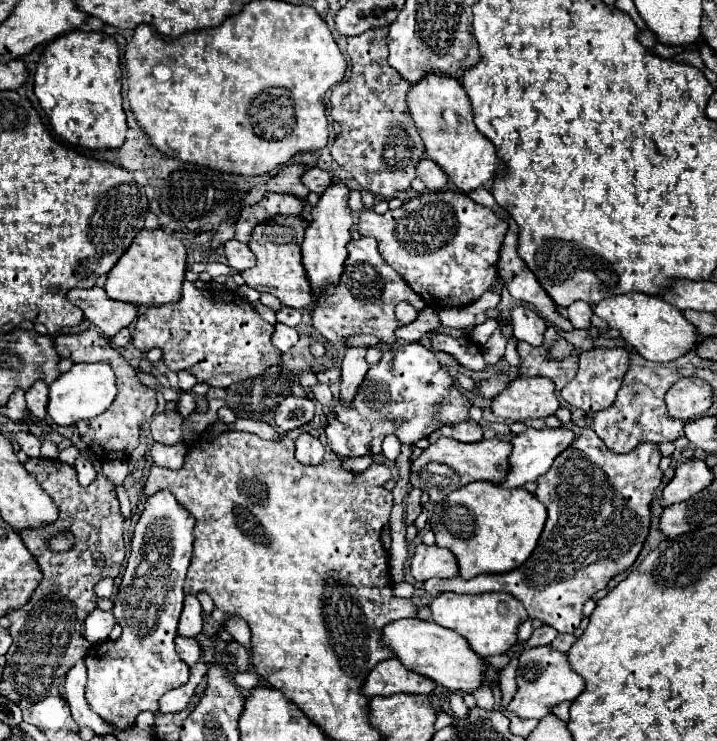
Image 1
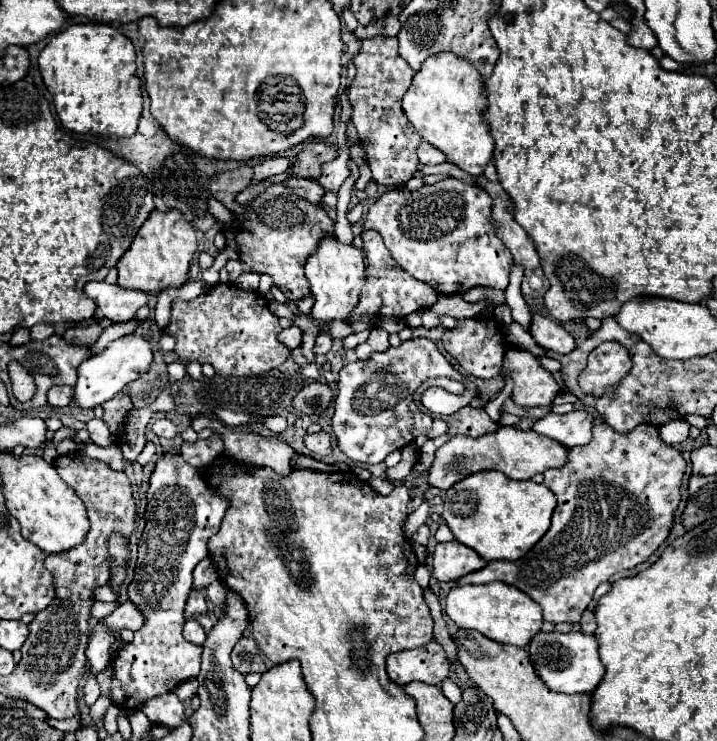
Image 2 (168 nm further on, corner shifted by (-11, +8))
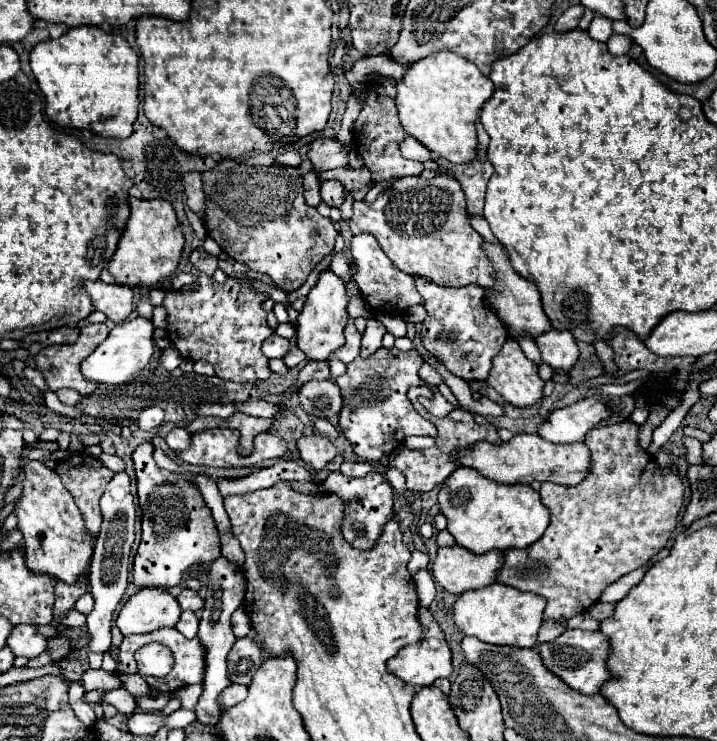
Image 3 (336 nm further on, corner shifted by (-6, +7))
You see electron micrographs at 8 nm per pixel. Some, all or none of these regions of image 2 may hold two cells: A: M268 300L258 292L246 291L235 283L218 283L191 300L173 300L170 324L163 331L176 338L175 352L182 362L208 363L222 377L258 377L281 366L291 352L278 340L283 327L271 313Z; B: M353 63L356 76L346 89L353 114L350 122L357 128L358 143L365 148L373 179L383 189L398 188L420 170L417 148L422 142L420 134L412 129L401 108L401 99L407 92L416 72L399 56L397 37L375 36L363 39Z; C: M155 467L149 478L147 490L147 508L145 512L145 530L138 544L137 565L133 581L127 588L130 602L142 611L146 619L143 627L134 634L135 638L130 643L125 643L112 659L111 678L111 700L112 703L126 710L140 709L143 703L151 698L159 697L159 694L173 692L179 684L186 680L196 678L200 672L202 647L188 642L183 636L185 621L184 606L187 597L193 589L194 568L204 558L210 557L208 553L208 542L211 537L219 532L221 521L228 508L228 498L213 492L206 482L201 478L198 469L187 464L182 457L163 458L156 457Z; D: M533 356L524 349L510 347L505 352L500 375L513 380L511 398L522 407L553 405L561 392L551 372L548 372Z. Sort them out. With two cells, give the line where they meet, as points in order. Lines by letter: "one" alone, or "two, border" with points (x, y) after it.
A: one
B: one
C: one
D: one

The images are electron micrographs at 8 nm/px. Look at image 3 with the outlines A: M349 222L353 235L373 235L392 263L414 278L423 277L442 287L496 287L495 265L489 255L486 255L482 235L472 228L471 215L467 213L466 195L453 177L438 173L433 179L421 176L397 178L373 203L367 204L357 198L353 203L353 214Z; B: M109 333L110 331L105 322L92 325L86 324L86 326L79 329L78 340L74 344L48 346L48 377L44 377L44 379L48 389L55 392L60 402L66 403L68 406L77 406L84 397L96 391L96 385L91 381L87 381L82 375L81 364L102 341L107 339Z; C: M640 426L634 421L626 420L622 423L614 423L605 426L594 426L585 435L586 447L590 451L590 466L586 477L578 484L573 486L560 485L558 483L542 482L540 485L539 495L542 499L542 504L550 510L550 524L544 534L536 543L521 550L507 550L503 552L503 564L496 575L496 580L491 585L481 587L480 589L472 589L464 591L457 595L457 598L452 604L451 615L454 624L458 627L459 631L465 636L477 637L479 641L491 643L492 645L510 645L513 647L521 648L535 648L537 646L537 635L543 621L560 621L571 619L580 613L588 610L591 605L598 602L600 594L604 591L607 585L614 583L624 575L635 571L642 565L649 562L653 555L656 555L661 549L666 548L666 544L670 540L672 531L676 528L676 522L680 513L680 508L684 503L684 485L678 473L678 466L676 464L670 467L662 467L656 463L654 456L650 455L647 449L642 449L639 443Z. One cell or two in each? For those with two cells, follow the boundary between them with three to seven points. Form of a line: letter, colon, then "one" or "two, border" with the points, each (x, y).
A: one
B: two, border (54, 391), (63, 387), (72, 388), (82, 398)
C: two, border (495, 582), (501, 582), (541, 596), (545, 601), (542, 611), (543, 620)

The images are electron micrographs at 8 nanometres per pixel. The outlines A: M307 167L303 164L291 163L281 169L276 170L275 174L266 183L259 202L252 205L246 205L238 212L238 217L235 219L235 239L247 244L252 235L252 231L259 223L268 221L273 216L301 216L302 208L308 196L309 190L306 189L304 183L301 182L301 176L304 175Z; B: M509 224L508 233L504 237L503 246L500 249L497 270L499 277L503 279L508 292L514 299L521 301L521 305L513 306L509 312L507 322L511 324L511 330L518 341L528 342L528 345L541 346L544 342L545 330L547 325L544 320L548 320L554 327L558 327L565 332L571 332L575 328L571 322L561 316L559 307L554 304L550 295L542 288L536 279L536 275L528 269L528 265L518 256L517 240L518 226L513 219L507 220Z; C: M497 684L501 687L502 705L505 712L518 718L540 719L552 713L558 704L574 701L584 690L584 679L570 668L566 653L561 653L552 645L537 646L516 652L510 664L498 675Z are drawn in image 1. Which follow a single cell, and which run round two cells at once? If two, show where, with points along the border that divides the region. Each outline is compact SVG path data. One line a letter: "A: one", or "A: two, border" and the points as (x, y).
A: two, border (266, 193), (290, 193), (304, 201)
B: two, border (522, 304), (526, 303), (531, 306), (544, 319)
C: two, border (520, 653), (515, 670), (517, 688), (505, 708)

